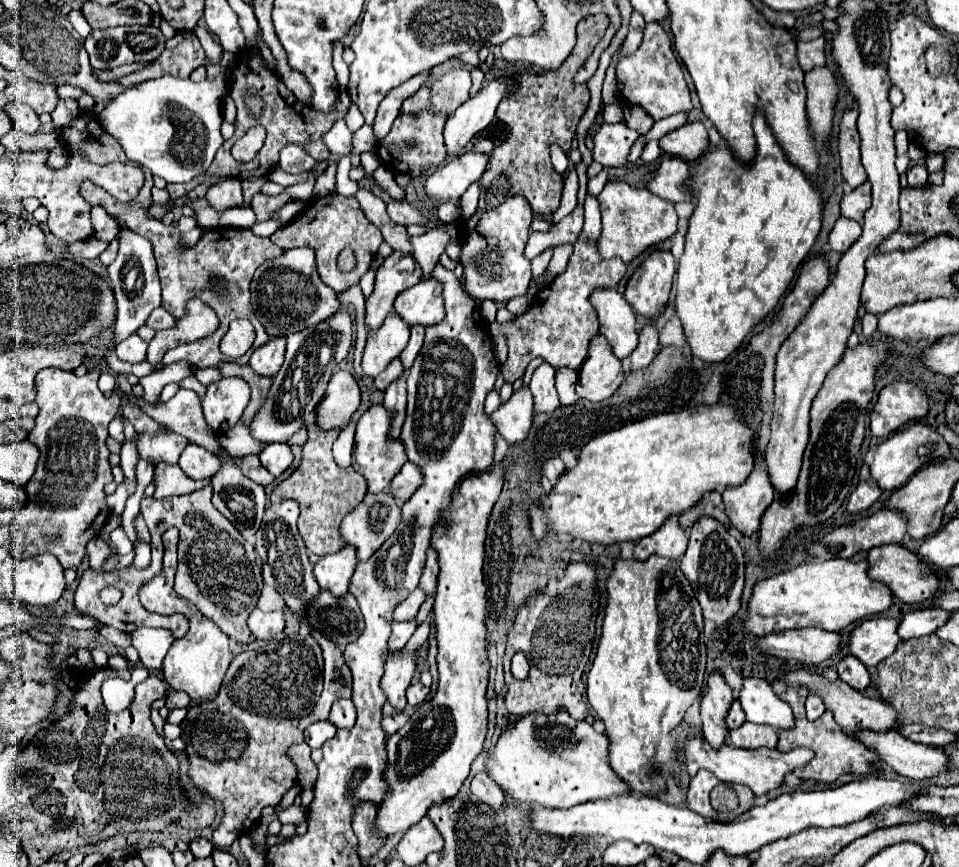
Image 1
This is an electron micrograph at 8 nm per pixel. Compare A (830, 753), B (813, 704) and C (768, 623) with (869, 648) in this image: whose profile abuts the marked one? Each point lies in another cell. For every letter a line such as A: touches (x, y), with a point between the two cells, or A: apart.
A: apart
B: apart
C: touches (868, 618)

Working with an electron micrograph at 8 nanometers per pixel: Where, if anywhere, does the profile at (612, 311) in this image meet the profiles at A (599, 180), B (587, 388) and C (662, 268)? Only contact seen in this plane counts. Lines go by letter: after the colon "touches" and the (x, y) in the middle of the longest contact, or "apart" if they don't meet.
A: apart
B: touches (610, 347)
C: touches (629, 304)

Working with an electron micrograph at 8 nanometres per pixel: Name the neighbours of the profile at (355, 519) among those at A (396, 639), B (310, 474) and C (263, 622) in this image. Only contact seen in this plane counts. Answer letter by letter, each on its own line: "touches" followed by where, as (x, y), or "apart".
A: apart
B: touches (344, 518)
C: apart

